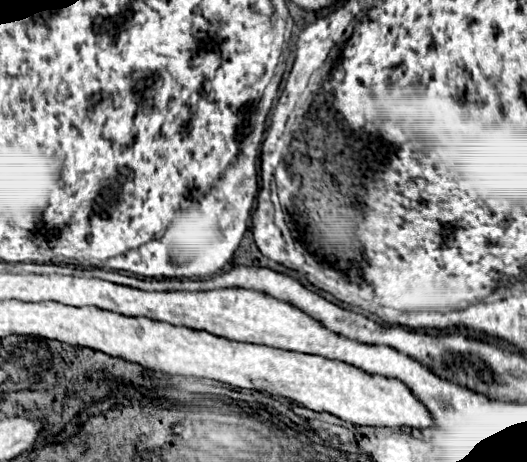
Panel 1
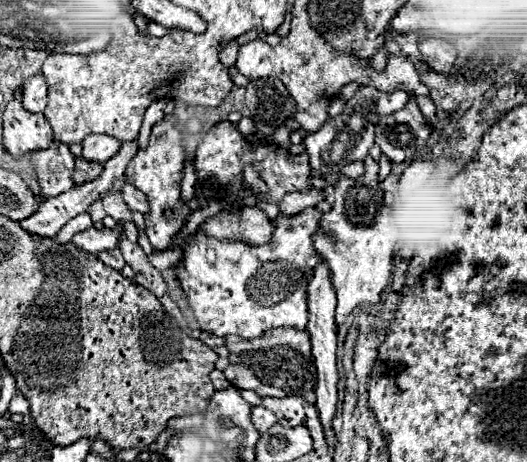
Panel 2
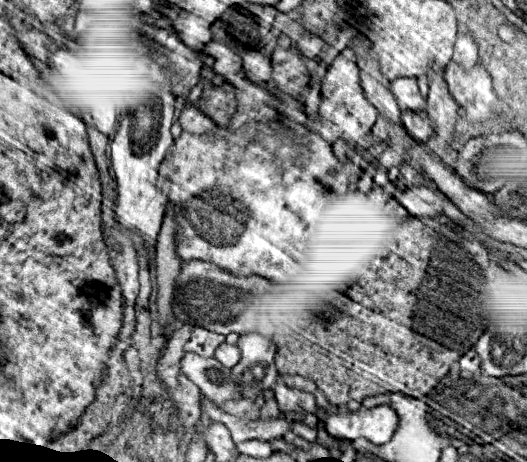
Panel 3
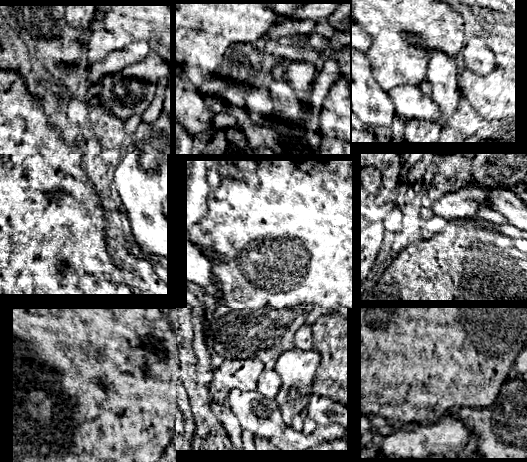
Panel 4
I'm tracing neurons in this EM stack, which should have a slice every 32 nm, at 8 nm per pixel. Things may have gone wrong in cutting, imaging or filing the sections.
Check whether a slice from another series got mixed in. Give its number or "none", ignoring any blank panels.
1

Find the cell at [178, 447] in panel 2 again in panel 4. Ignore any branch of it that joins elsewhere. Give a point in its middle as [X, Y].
[326, 413]

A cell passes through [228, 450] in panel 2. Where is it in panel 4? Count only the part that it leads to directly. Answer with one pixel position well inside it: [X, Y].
[299, 368]

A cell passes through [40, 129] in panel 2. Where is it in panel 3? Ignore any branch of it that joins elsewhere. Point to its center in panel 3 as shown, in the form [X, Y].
[475, 92]

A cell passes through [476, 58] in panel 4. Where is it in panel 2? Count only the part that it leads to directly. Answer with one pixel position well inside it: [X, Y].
[34, 97]

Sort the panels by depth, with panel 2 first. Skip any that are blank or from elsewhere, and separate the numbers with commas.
2, 3, 4

